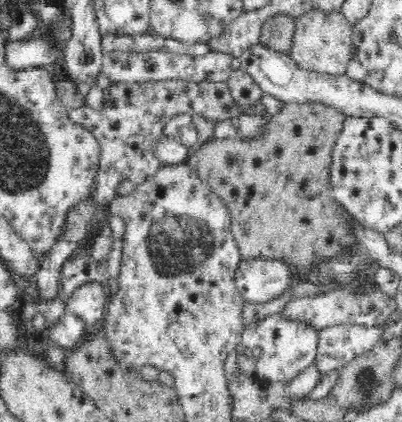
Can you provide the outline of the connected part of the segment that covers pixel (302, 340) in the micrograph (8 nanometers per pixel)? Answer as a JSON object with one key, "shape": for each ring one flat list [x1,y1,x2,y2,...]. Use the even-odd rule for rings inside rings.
{"shape":[[278,313,264,321,248,325,243,332,240,343,247,348,261,347,261,355,255,360,257,376,269,380,289,380,314,361,317,332,313,327,278,317]]}

